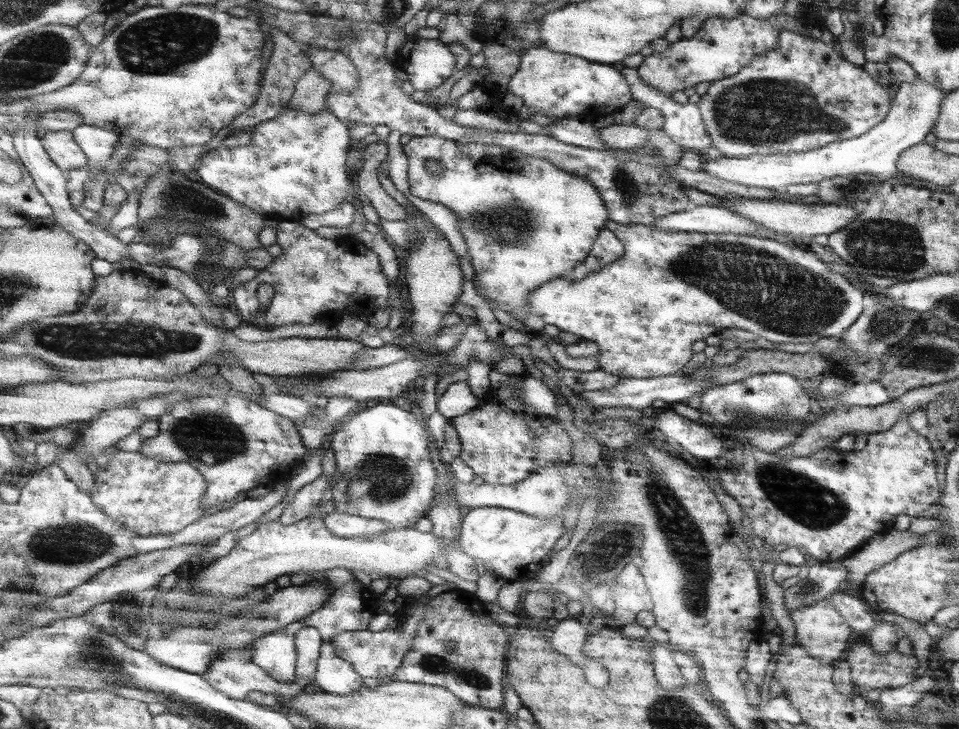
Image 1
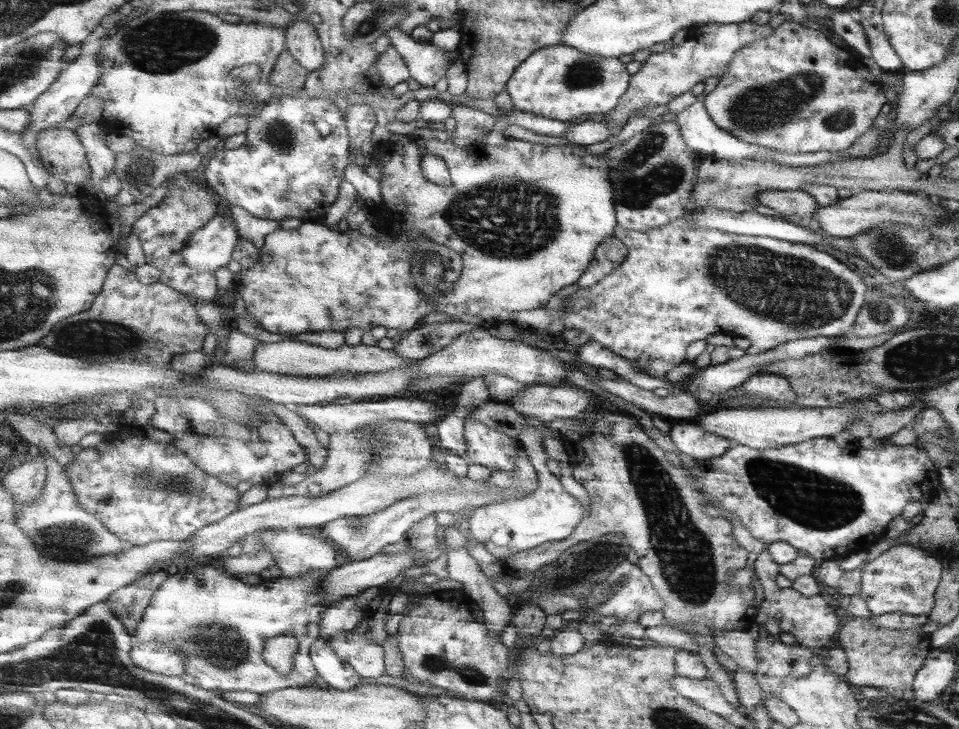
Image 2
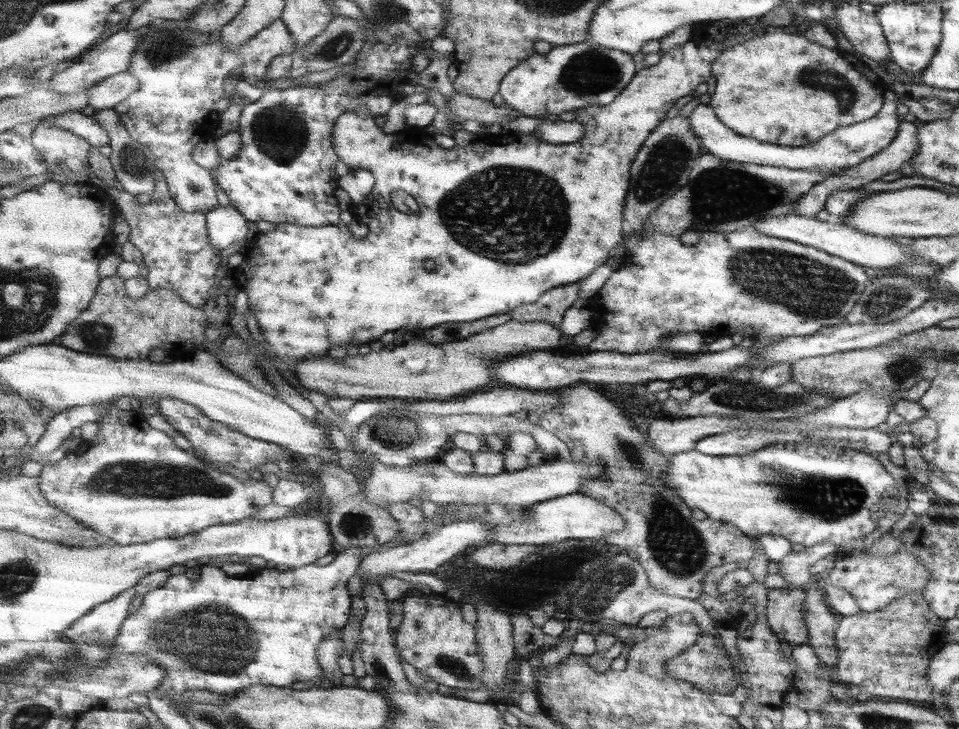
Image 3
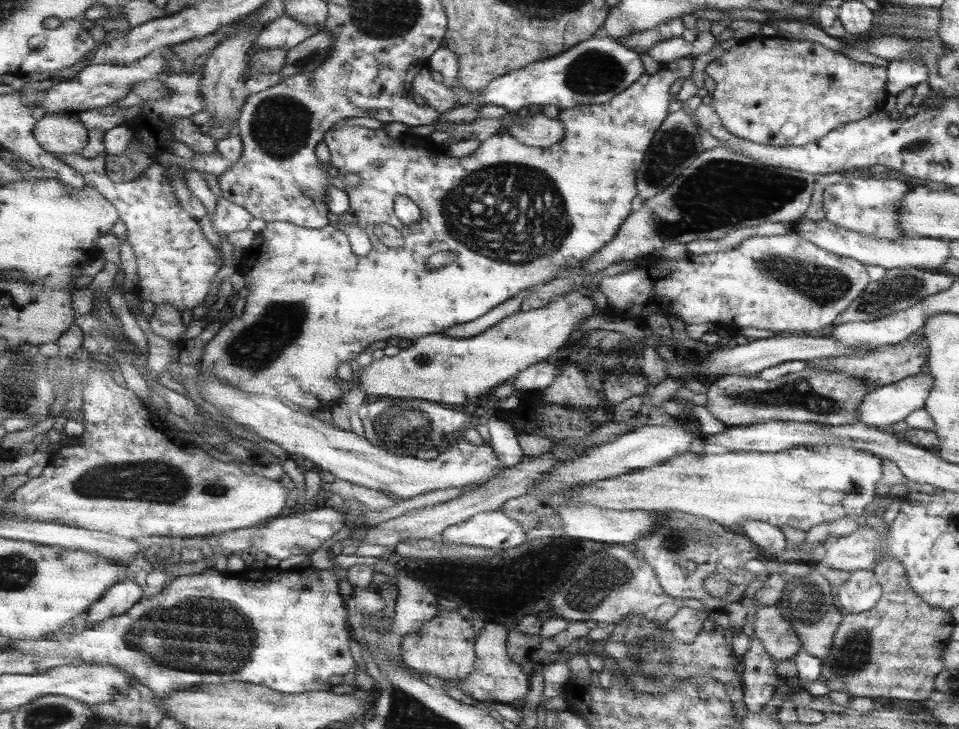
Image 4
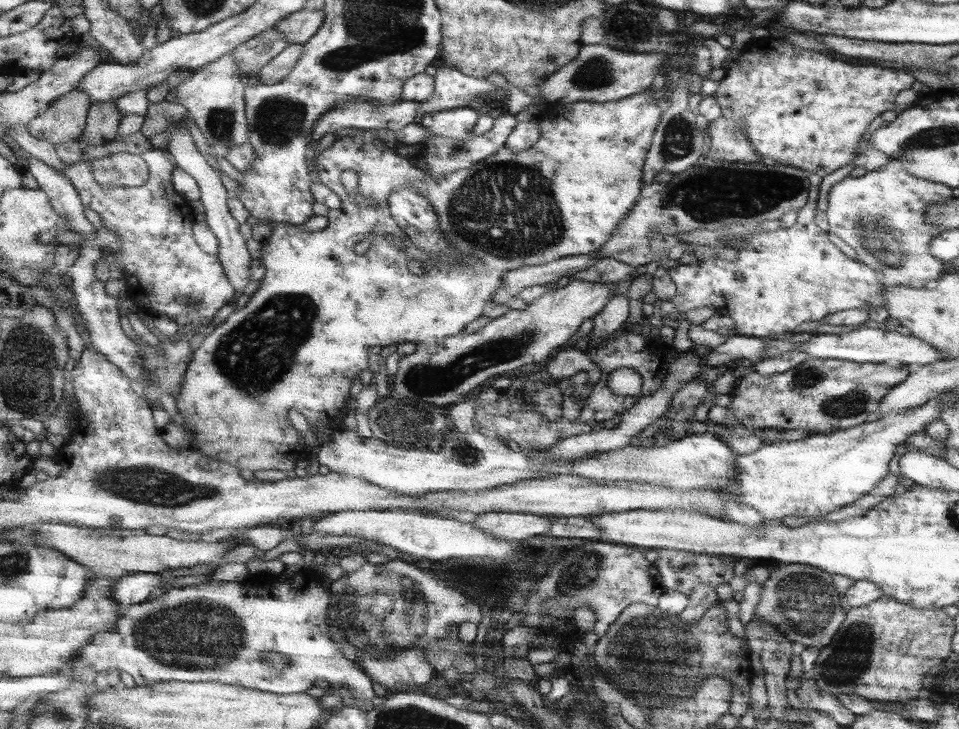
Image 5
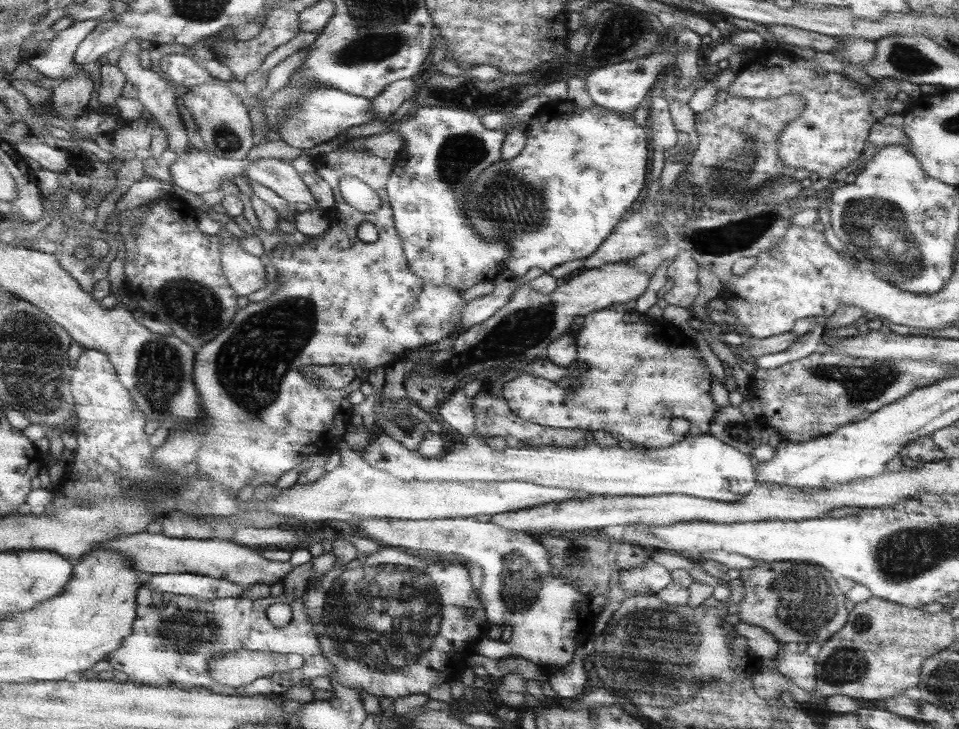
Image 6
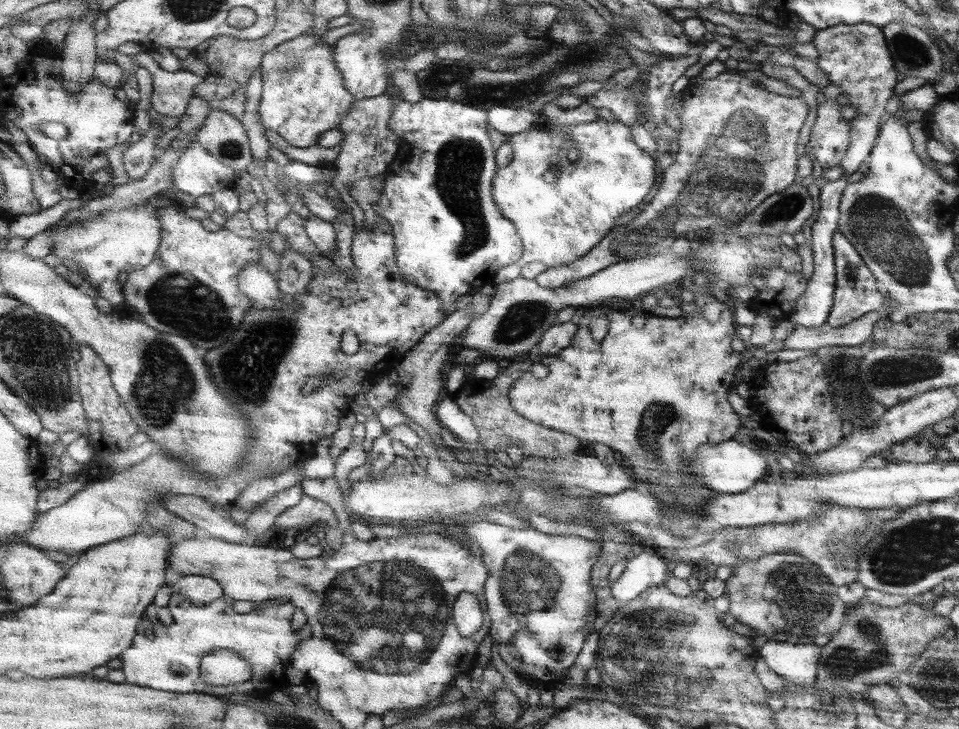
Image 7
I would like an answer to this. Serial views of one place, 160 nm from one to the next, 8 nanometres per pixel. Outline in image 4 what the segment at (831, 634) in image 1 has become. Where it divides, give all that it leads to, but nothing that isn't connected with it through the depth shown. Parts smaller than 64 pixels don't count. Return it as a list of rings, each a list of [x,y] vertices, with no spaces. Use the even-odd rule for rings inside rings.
[[[775,605],[763,606],[759,612],[756,612],[752,628],[755,636],[772,656],[775,665],[781,660],[792,658],[800,649],[798,636]]]

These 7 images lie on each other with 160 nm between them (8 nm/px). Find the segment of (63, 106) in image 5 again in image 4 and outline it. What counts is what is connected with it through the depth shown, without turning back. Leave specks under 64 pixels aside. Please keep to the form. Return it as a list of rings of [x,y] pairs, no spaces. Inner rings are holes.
[[[78,113],[41,114],[33,132],[45,150],[60,155],[80,152],[90,134]]]

